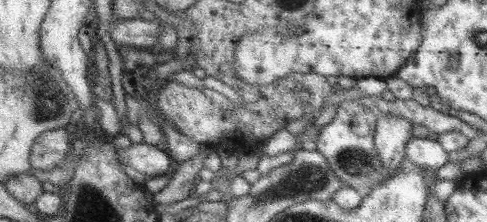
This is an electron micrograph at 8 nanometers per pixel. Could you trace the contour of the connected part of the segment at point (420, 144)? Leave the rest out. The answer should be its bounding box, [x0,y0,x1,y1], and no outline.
[405,137,447,170]

